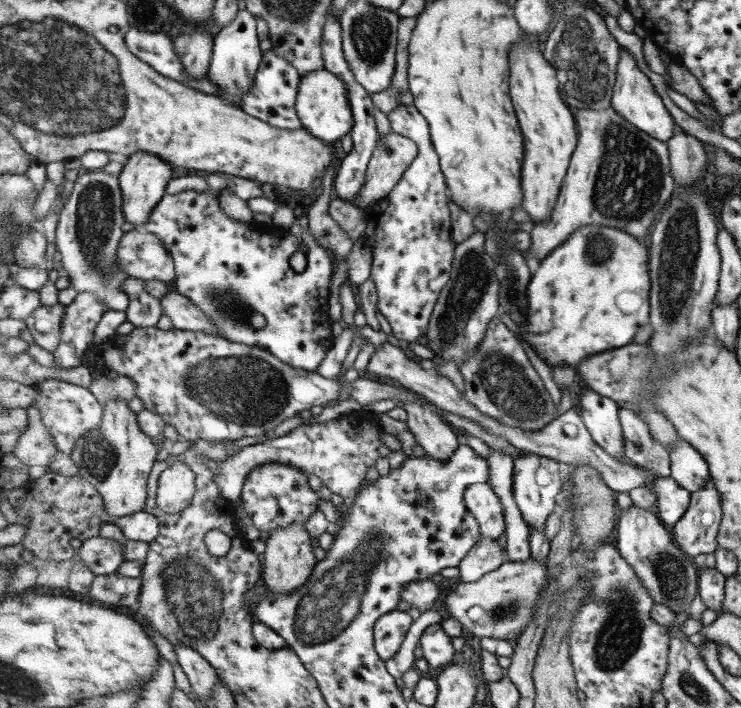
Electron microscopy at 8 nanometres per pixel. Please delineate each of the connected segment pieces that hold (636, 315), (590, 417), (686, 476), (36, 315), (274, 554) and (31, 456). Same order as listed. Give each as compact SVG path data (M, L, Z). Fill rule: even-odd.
M588 225L576 230L565 244L562 244L555 251L551 252L545 260L539 262L539 268L536 270L529 284L529 302L530 310L527 312L526 325L519 326L522 338L538 353L538 356L549 366L573 366L576 367L590 356L611 349L621 348L631 344L635 333L641 328L650 328L652 324L652 303L651 296L653 290L653 278L650 268L651 256L649 241L642 240L633 236L632 233L623 230L610 228L602 225Z
M593 389L580 394L580 414L592 437L613 456L626 458L626 436L621 426L620 403Z
M681 438L673 443L671 458L671 478L674 478L685 490L692 493L704 488L710 480L705 457L689 442Z
M59 302L55 307L43 305L25 320L37 345L50 354L60 345L64 316L66 316L66 304Z
M297 522L289 526L280 527L271 532L265 545L264 582L270 592L274 594L289 594L309 582L314 568L317 566L315 547L311 542L305 522Z
M34 405L28 408L29 430L19 438L12 454L28 466L51 466L59 452L57 443L43 422L43 413Z

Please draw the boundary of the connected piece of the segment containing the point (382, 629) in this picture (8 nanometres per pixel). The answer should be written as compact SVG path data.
M391 610L383 614L373 628L373 644L377 655L387 662L397 657L414 624L413 618L407 611Z

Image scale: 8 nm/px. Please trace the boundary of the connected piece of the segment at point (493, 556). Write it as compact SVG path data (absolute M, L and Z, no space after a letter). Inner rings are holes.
M481 538L458 567L461 582L477 582L488 572L497 570L508 561L507 545L503 546L492 538Z

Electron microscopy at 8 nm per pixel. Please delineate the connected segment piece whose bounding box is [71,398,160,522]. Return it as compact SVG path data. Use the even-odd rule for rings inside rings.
M126 398L103 404L104 417L101 427L76 442L71 458L79 473L103 495L104 508L112 522L141 512L148 503L147 482L151 468L157 462L160 446L141 429L138 414L127 406Z

